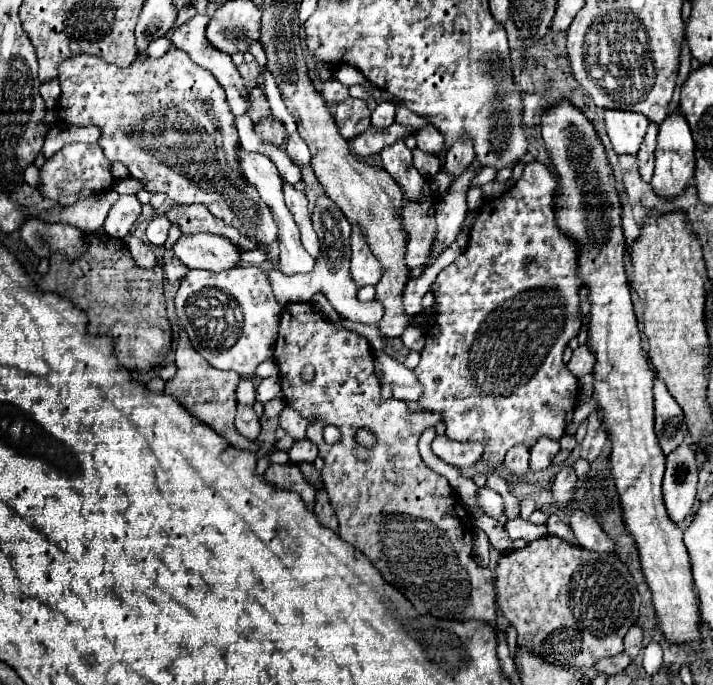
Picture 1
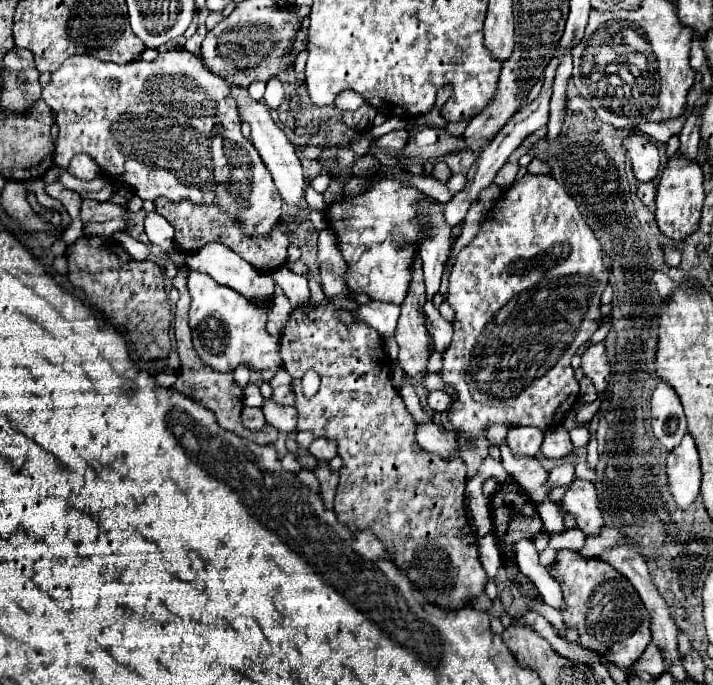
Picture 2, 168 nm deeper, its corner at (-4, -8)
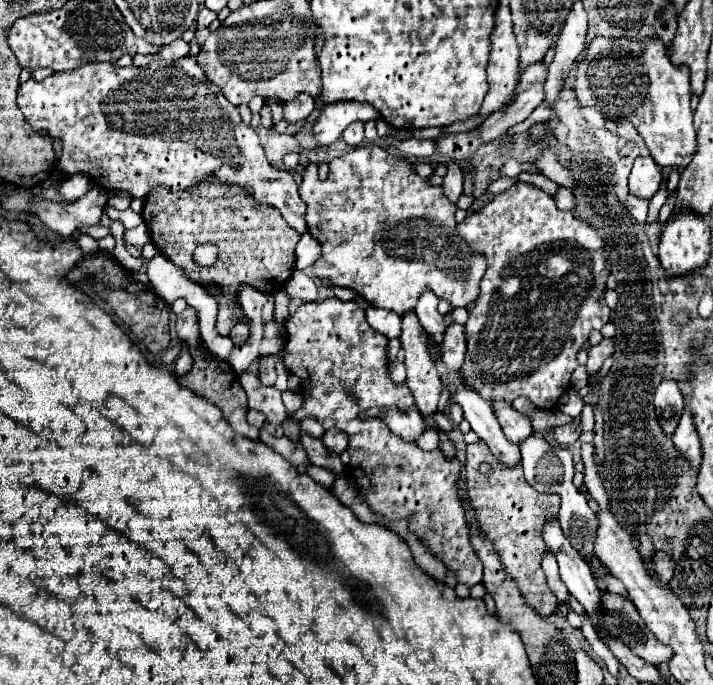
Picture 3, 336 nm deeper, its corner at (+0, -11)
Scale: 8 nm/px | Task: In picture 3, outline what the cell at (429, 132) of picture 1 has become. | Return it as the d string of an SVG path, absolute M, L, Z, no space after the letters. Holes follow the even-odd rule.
M453 165L447 169L447 175L443 177L441 189L445 191L445 197L449 197L451 201L459 199L459 195L463 193L463 171L459 165Z

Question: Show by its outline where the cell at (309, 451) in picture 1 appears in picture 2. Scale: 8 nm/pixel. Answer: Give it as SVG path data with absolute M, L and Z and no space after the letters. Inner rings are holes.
M315 438L313 444L309 446L309 452L317 458L317 460L331 460L337 456L337 444L333 440L327 438Z

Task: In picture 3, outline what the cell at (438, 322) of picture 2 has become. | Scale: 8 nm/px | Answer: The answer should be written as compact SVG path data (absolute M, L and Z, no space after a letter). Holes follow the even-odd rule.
M449 325L443 333L441 341L441 359L447 365L447 369L459 371L465 355L465 335L463 335L463 325Z

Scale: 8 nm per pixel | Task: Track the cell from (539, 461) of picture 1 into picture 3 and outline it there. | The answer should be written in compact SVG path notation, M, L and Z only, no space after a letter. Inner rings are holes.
M575 419L573 425L563 425L563 427L557 427L553 431L555 435L555 441L561 445L561 447L567 447L571 443L575 443L581 435L581 427L579 427L579 419Z

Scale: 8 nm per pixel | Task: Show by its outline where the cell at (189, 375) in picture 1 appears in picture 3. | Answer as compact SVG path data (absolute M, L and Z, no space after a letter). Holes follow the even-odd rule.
M187 307L187 309L177 317L177 327L175 327L175 331L177 331L177 339L187 347L187 351L189 351L191 357L193 357L193 367L191 367L191 371L189 371L187 375L183 375L183 377L177 379L179 385L191 389L195 395L199 395L199 397L211 401L213 405L217 405L217 407L221 409L225 421L231 425L231 429L233 429L237 435L247 437L251 425L245 421L247 397L245 397L245 391L243 391L243 387L241 387L241 383L239 383L239 377L237 377L237 373L229 367L227 361L223 361L223 359L219 359L219 357L213 357L213 355L207 351L207 347L205 347L205 343L203 343L203 339L201 339L201 333L199 333L197 313L195 313L191 307Z

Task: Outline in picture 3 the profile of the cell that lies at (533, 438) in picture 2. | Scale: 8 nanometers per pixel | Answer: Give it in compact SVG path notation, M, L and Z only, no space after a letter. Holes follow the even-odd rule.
M493 401L493 409L495 409L495 415L497 415L497 421L505 433L505 437L519 445L523 443L529 435L533 435L533 429L531 429L531 423L527 417L523 417L521 413L517 413L509 403L501 403L501 401Z

